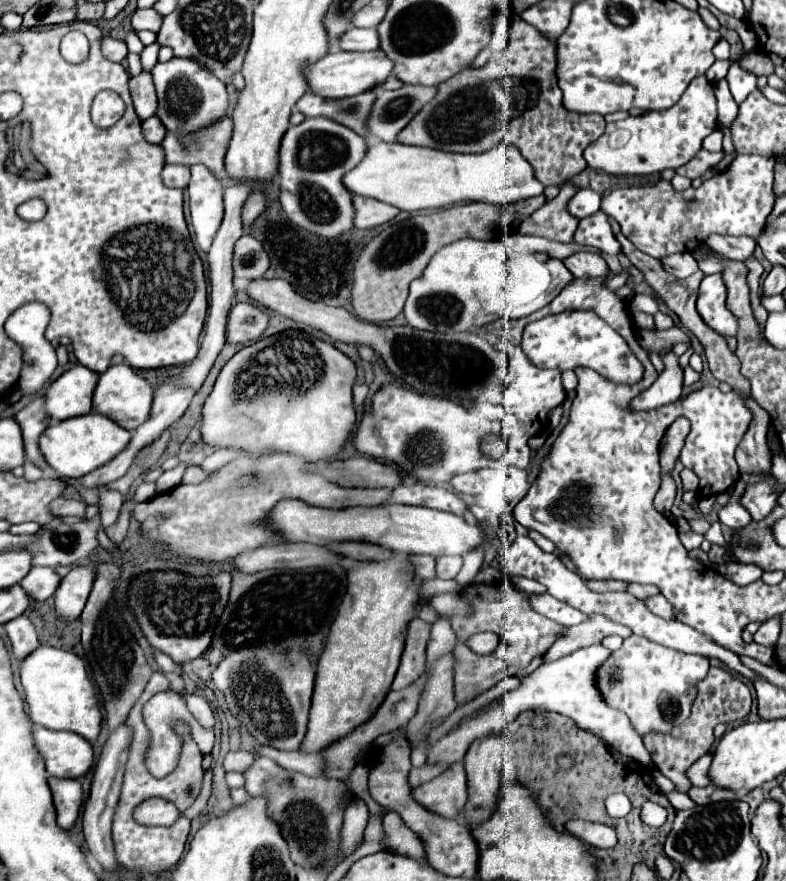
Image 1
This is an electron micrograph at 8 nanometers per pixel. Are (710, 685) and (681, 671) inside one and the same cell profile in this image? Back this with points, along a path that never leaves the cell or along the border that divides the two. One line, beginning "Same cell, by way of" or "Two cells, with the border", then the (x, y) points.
Two cells, with the border (642, 737), (651, 732), (669, 733), (674, 727), (682, 724), (689, 717), (690, 709), (696, 696), (696, 683), (705, 678), (712, 663)

